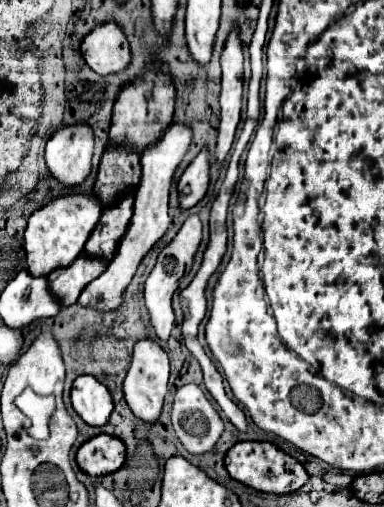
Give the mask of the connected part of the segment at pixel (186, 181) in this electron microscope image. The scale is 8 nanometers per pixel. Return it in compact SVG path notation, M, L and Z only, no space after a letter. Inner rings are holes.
M204 147L180 177L178 183L180 207L182 209L194 207L204 197L208 183L210 183L210 163L208 163L208 147Z

